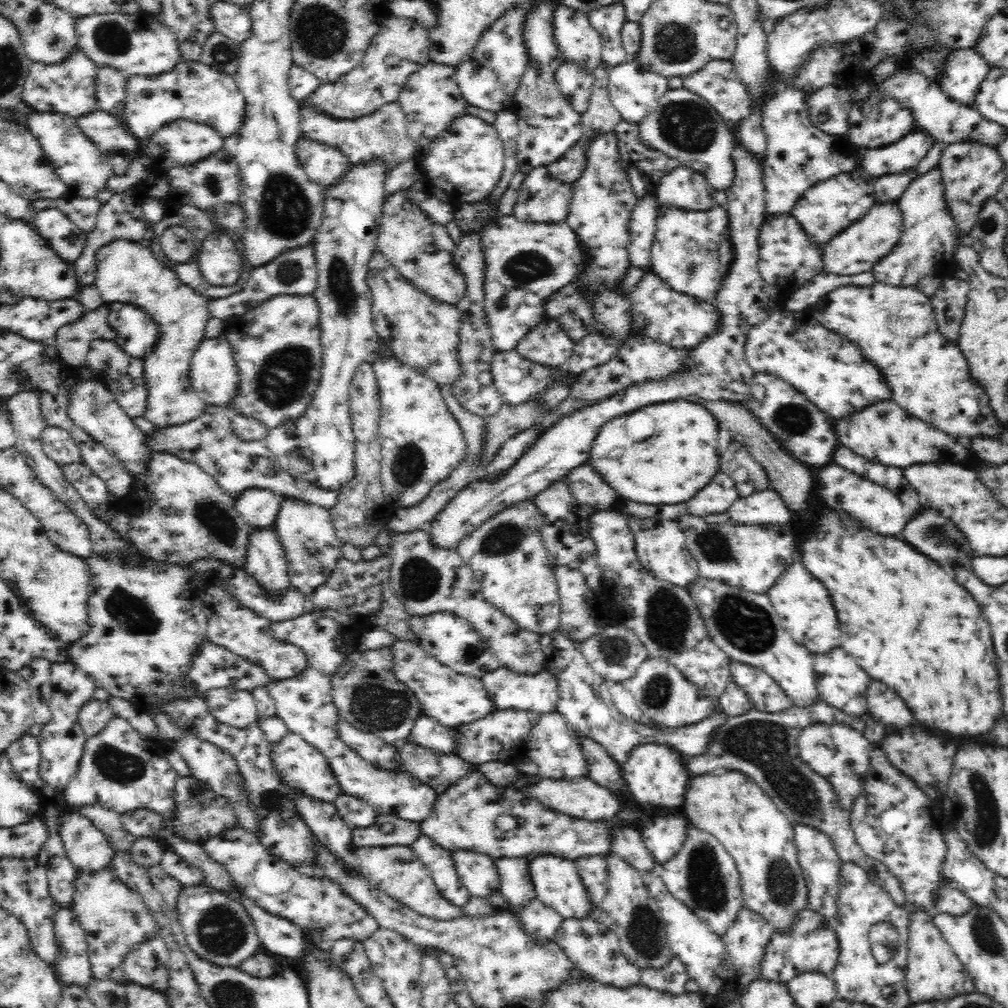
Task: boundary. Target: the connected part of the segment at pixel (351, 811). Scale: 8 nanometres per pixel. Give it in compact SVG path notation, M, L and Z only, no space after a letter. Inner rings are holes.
M340 795L333 800L338 814L354 830L367 828L376 822L377 812L365 800L350 795Z

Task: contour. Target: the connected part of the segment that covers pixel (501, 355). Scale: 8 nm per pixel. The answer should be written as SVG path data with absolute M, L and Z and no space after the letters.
M497 351L491 362L494 386L502 402L518 406L538 395L556 378L557 367L536 365L517 351Z

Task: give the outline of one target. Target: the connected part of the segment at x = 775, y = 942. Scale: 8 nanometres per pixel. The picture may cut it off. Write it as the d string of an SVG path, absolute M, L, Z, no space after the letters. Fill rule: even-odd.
M806 908L794 914L788 930L784 932L776 930L766 944L765 953L760 962L760 972L756 979L787 983L795 976L809 972L822 973L832 979L830 974L836 964L840 947L831 927L824 927L818 918L820 918L818 913Z

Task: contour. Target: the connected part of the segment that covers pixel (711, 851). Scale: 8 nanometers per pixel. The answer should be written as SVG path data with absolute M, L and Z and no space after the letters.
M694 826L687 829L687 838L678 854L659 866L659 871L670 894L706 921L719 937L733 925L737 912L745 906L739 870L734 859L712 834Z

